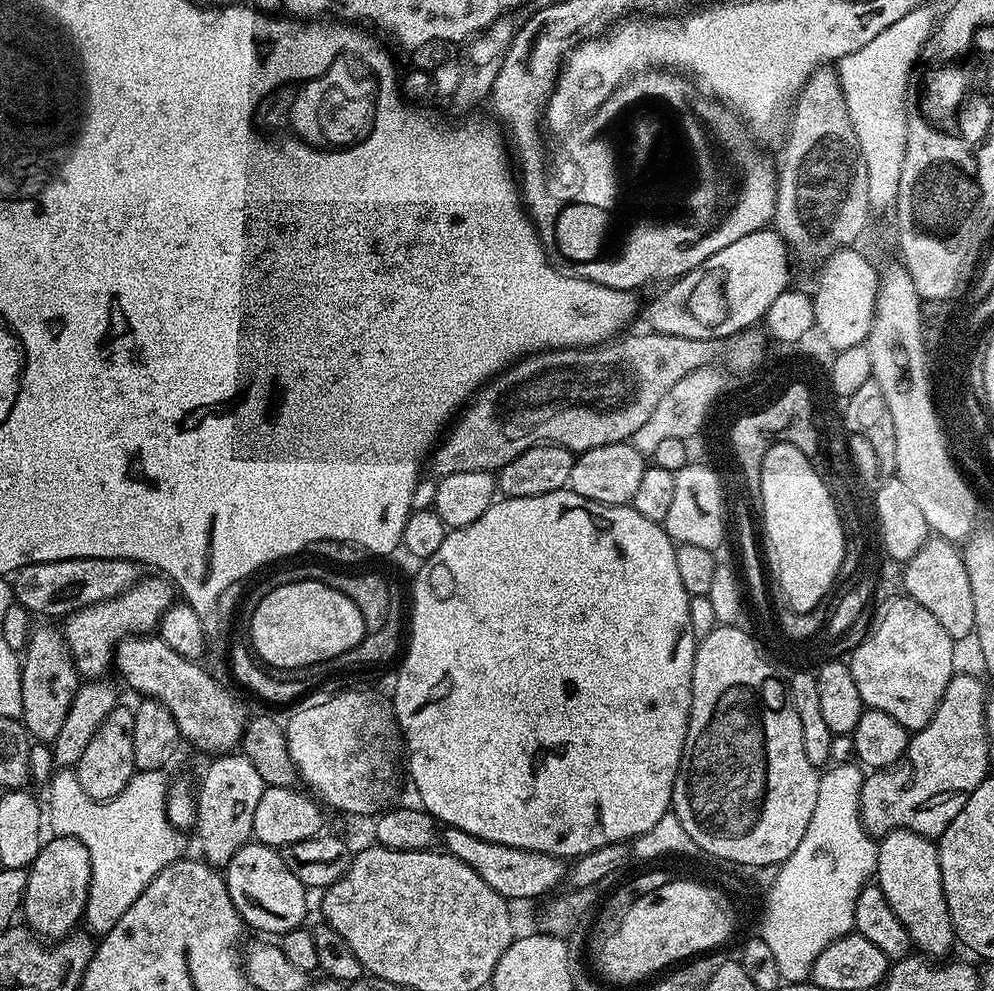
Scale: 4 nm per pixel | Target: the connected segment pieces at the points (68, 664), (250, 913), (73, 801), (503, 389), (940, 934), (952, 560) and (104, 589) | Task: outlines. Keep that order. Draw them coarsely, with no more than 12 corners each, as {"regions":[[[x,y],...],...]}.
{"regions":[[[33,627],[22,656],[22,723],[54,742],[82,680],[63,631]],[[243,844],[226,866],[249,929],[305,923],[309,893],[277,849]],[[72,768],[47,781],[52,836],[90,850],[93,937],[181,859],[169,773],[95,800]],[[651,330],[545,350],[473,395],[430,457],[496,474],[631,441],[726,351]],[[899,828],[879,837],[875,883],[917,953],[957,943],[938,847]],[[933,535],[906,561],[903,591],[953,642],[973,635],[961,549]],[[134,560],[28,564],[10,580],[40,618],[67,618],[141,579]]]}

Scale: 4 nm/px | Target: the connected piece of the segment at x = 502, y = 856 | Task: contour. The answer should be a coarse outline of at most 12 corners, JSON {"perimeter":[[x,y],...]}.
{"perimeter":[[445,827],[442,848],[509,902],[565,883],[559,856]]}

